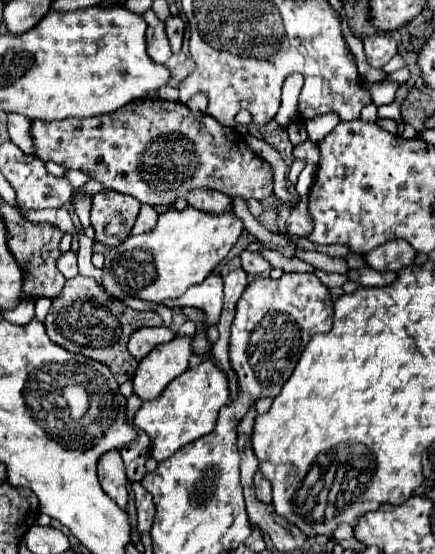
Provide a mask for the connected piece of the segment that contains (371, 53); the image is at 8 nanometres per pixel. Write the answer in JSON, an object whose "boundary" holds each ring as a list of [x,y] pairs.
{"boundary":[[[353,32],[365,46],[365,56],[367,62],[375,68],[385,66],[395,54],[397,54],[397,44],[391,36],[367,36],[367,34],[357,34]]]}

